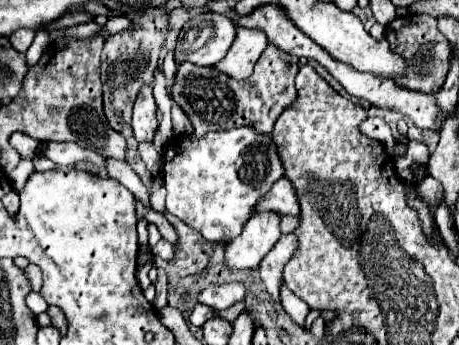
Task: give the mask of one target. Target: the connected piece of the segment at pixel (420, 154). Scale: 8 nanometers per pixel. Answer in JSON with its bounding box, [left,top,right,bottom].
[394,140,431,171]

